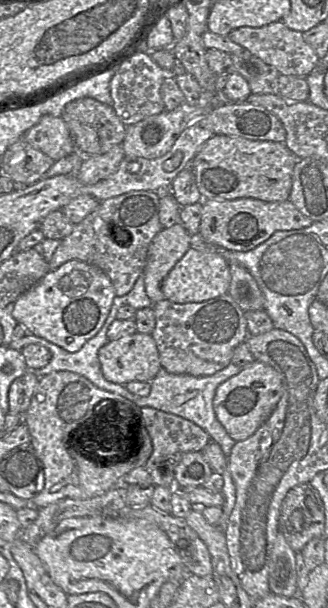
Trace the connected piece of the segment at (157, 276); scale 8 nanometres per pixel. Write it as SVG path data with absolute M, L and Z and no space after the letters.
M181 224L161 229L151 240L143 270L145 291L152 303L166 299L161 284L191 248L191 234Z

